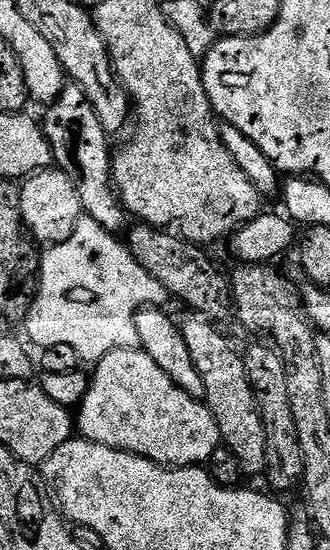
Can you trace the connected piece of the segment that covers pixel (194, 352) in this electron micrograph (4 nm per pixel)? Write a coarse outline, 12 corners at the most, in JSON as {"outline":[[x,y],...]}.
{"outline":[[203,313],[179,322],[241,474],[268,468],[266,431],[236,350]]}

